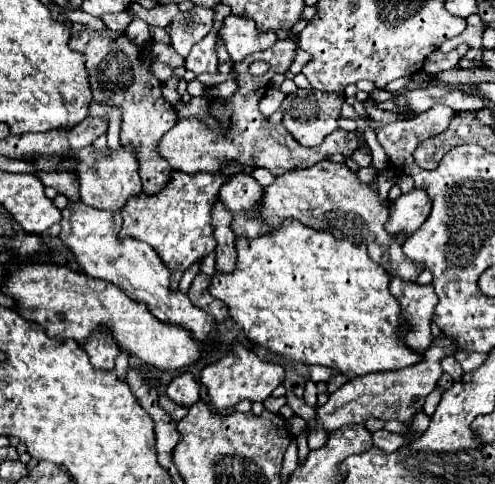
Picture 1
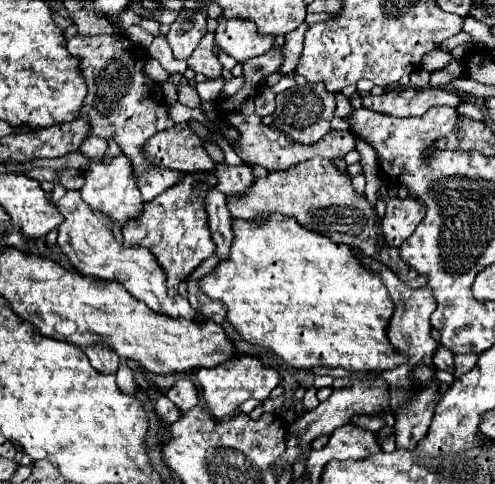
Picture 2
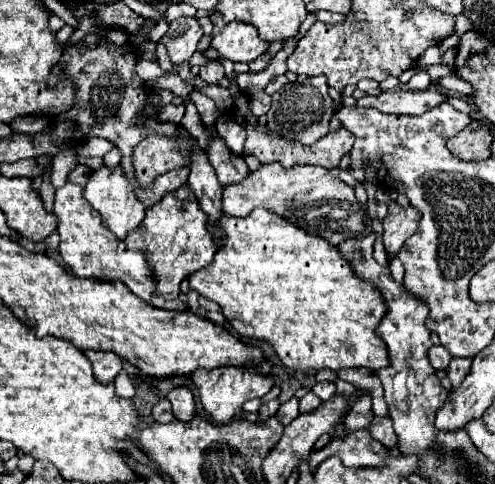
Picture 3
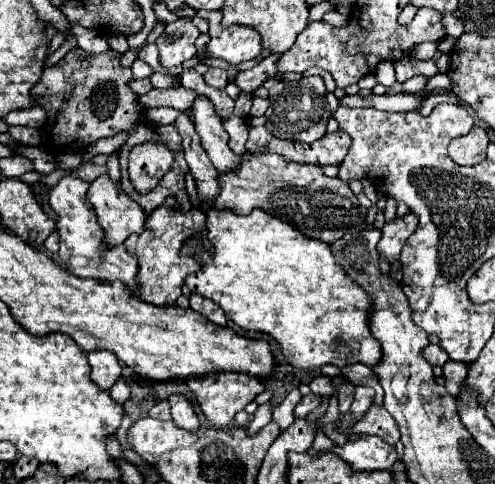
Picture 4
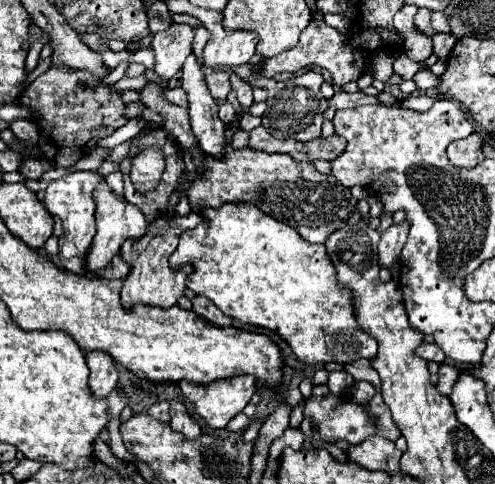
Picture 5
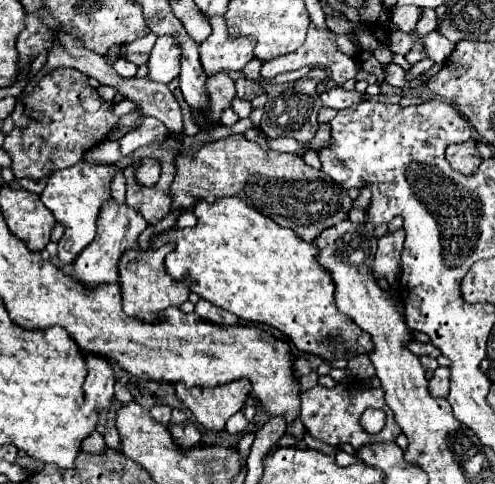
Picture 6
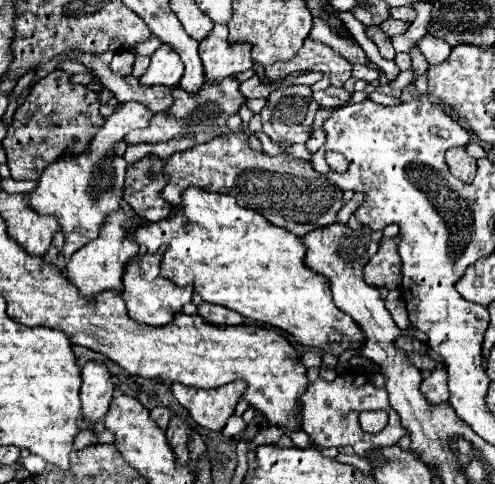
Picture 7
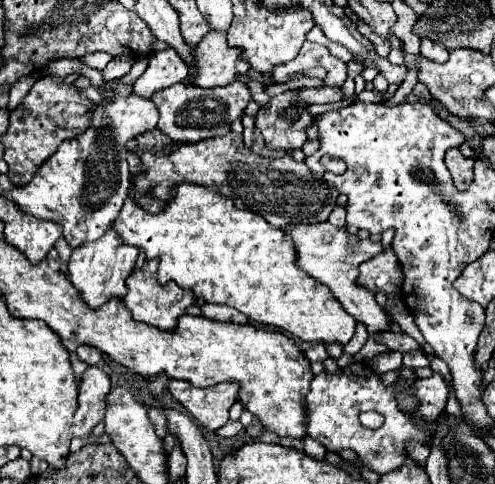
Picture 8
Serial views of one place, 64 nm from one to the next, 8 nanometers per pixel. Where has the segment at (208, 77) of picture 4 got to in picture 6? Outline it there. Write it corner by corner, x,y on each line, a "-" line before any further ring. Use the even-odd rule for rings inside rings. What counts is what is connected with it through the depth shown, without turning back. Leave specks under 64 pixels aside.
220,72
220,76
210,76
206,80
206,86
208,86
208,102
210,102
208,116
218,122
222,110
230,108
232,98
236,96
234,80
226,72

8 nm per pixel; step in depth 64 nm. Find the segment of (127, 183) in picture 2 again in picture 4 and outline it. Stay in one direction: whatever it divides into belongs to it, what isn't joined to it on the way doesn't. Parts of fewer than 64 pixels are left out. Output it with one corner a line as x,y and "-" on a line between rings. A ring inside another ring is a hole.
108,172
90,184
88,200
98,214
98,224
106,232
104,242
108,242
108,246
118,246
130,234
140,234
144,230
144,210
108,176

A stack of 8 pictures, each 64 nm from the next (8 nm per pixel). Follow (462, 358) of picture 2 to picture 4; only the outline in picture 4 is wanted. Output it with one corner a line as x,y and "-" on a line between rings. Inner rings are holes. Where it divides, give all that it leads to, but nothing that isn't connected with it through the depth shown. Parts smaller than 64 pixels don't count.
448,360
444,366
444,380
446,380
446,390
452,394
452,396
458,396
460,392
460,386
468,374
468,364
464,362
456,362
456,360

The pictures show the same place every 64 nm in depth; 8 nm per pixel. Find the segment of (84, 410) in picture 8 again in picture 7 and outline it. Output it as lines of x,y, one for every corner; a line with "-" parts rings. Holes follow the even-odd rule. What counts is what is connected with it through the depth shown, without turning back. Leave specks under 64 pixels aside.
88,360
82,368
82,414
88,422
88,428
108,412
114,394
114,382
108,368
98,360

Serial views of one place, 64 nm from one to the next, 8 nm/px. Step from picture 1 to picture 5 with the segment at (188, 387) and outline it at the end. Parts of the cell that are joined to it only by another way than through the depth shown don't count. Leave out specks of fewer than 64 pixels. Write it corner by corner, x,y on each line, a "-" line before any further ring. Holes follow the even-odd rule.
178,398
170,402
170,414
172,414
172,422
170,422
170,426
172,426
176,432
184,434
188,440
198,438
198,436
202,434
200,424
188,414
184,402
180,402

